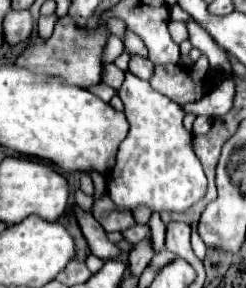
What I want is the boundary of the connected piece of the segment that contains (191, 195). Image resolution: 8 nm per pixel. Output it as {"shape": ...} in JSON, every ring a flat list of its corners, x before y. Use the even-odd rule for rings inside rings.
{"shape":[[129,71,119,89,119,97,125,103,125,117,131,129,119,145,113,169,105,173,107,193,113,203,129,211,145,205,157,213,187,211,199,203,207,193,207,177,193,151,193,135,183,127,183,107,153,91,147,81,139,81]]}

